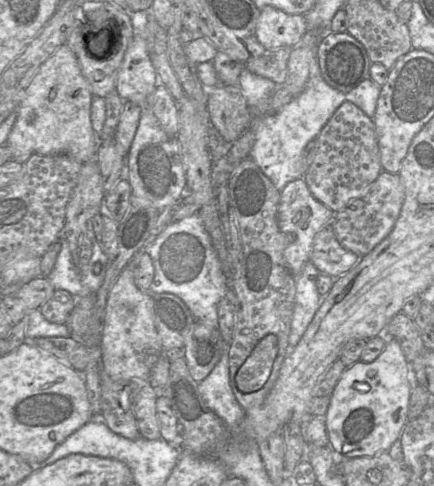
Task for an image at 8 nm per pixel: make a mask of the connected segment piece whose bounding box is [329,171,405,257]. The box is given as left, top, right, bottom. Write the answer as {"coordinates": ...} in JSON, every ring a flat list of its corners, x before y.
{"coordinates":[[382,171,378,178,366,190,364,195,351,201,348,206,340,212,335,212,329,224,332,225,334,235,343,248,363,257,371,252,391,233,400,216,404,200,405,190,399,174]]}

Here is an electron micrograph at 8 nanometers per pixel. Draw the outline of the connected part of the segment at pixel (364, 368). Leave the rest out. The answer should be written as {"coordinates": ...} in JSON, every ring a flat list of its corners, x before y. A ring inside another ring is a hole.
{"coordinates":[[387,338,385,349,373,362,358,361,341,375,325,415,329,446,344,459,389,451,408,422,411,391,418,385,400,344]]}

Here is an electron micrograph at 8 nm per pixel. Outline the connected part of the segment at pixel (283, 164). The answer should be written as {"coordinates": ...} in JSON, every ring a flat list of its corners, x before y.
{"coordinates":[[316,56,310,62,309,77,303,91,276,113,268,114,269,101,278,87,272,80,243,69,238,86,254,113,250,128,253,130,255,141,250,157,280,192,289,182,303,178,306,173,303,167,305,147,318,137,341,104,351,102,373,119,382,87,368,77,351,91,341,92,324,80]]}

